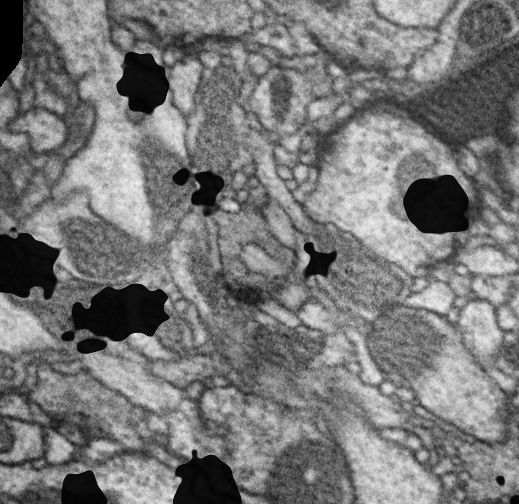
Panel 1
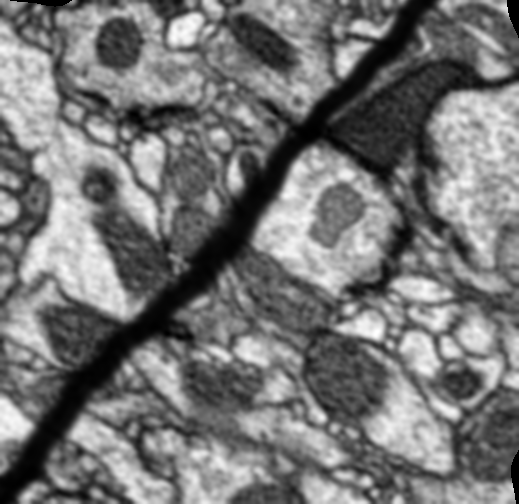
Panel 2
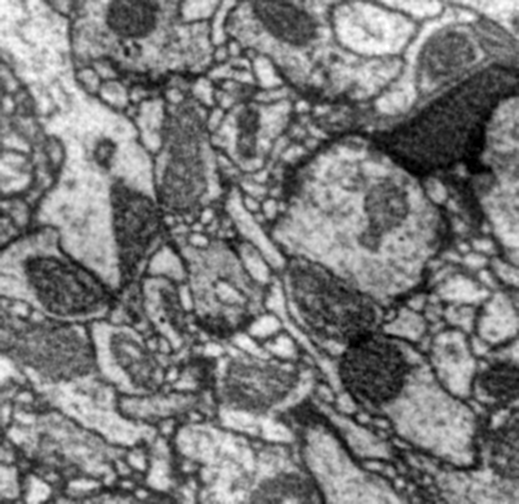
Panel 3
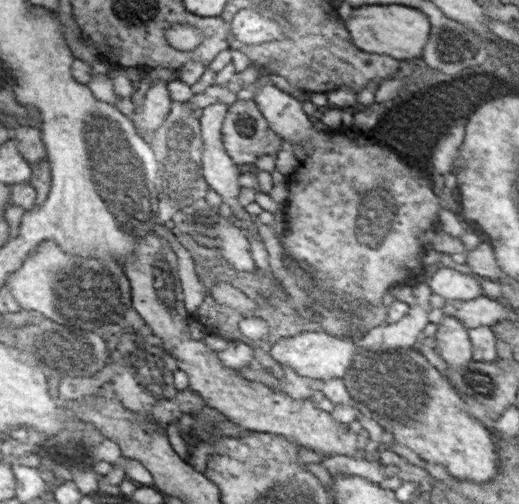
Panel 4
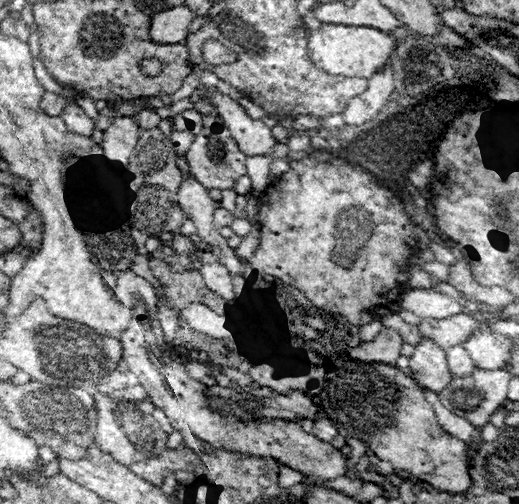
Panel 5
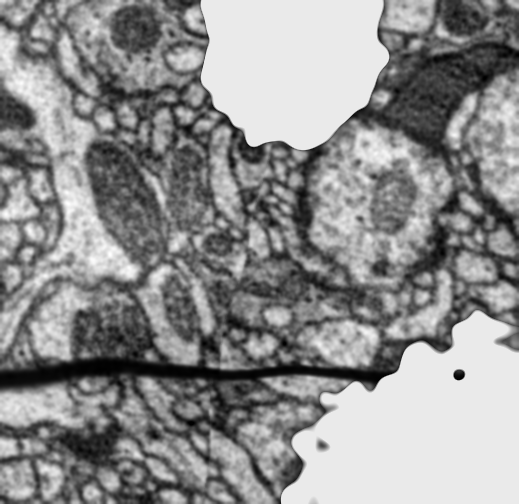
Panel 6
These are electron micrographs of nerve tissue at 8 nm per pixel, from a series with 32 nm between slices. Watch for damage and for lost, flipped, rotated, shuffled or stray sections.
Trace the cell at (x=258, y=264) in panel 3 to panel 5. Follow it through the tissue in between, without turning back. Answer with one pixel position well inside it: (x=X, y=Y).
(x=216, y=277)

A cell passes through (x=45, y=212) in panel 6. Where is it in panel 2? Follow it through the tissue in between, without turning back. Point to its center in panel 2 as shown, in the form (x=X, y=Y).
(x=35, y=198)

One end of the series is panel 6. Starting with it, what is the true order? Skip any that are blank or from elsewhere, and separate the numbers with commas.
6, 4, 5, 2, 1, 3

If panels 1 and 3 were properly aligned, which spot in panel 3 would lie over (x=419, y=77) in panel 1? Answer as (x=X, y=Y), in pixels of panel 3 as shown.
(x=384, y=107)

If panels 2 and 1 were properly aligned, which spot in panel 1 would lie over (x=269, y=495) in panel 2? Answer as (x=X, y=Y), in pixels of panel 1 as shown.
(x=315, y=450)

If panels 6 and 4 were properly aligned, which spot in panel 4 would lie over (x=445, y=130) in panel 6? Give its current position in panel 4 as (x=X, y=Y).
(x=431, y=154)

